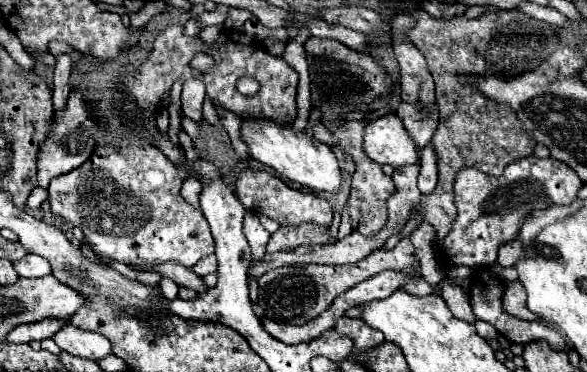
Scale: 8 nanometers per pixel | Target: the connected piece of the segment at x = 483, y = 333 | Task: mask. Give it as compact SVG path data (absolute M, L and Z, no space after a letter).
M476 320L473 325L476 333L485 339L496 338L499 335L499 332L485 321Z

